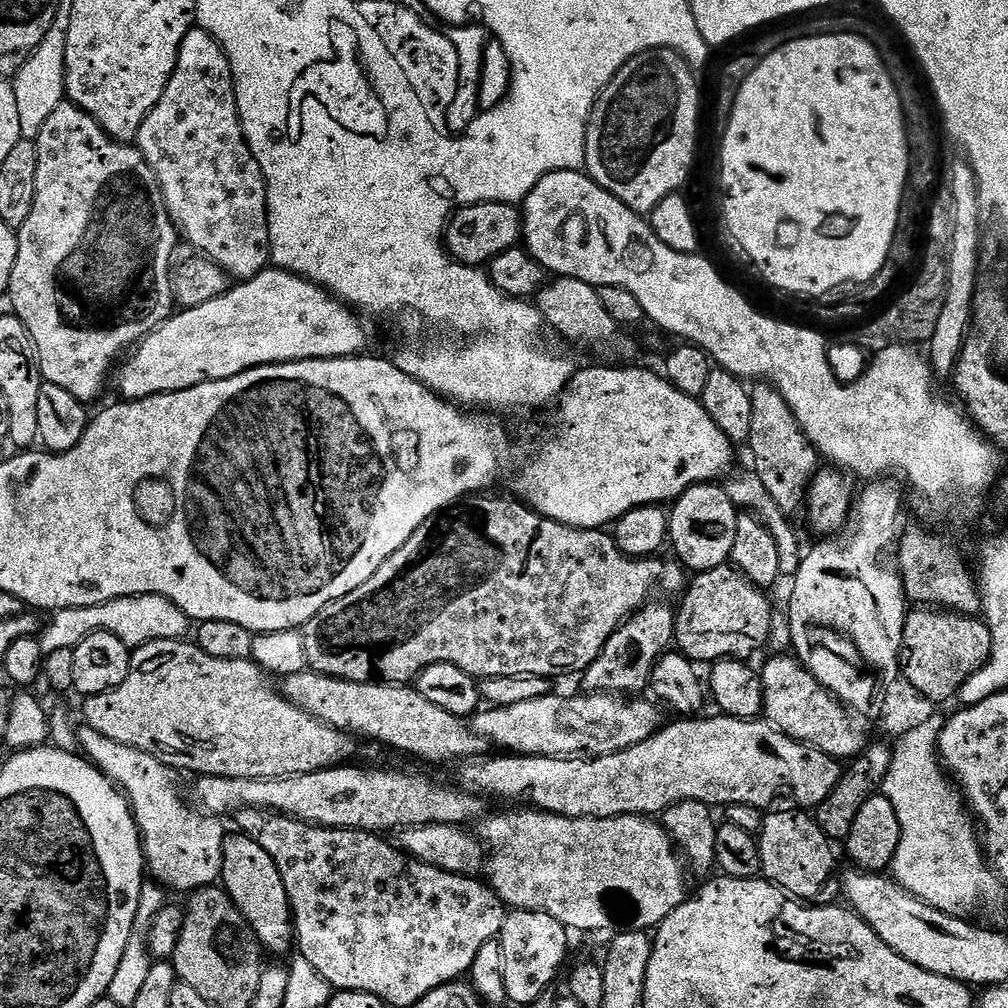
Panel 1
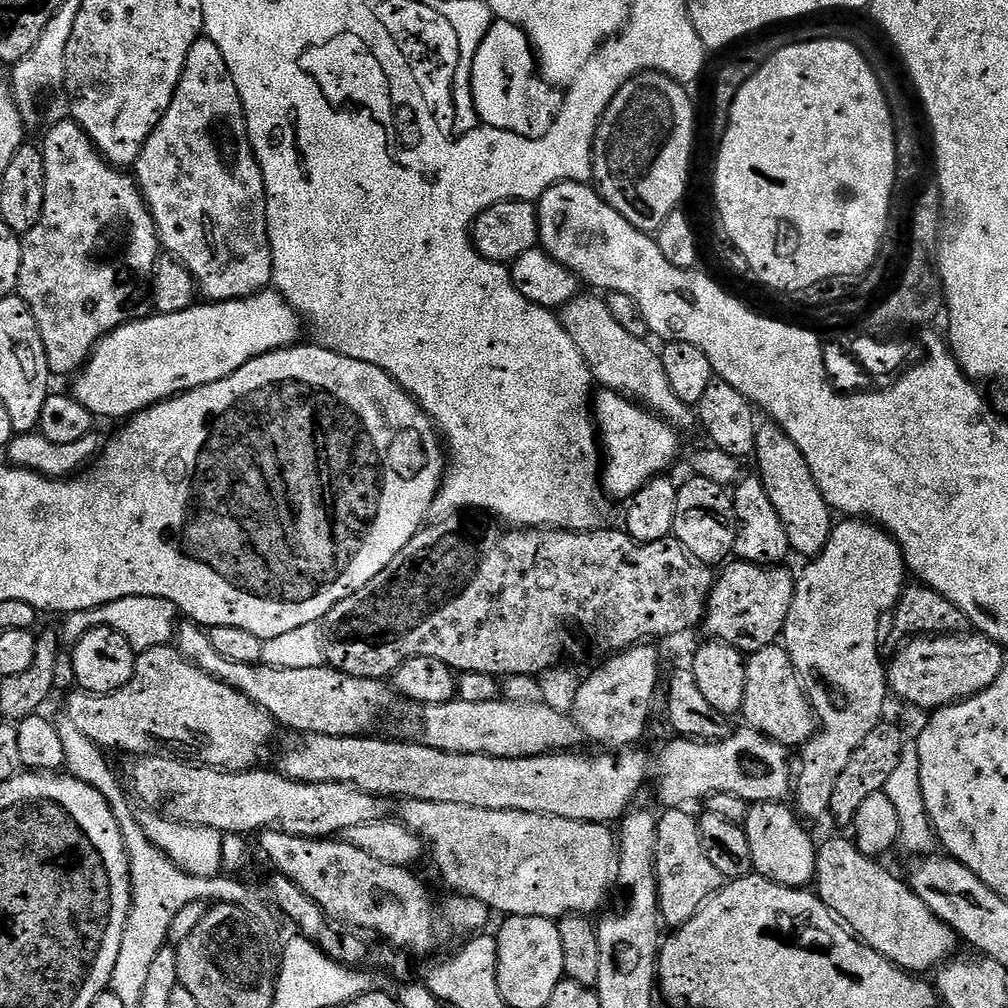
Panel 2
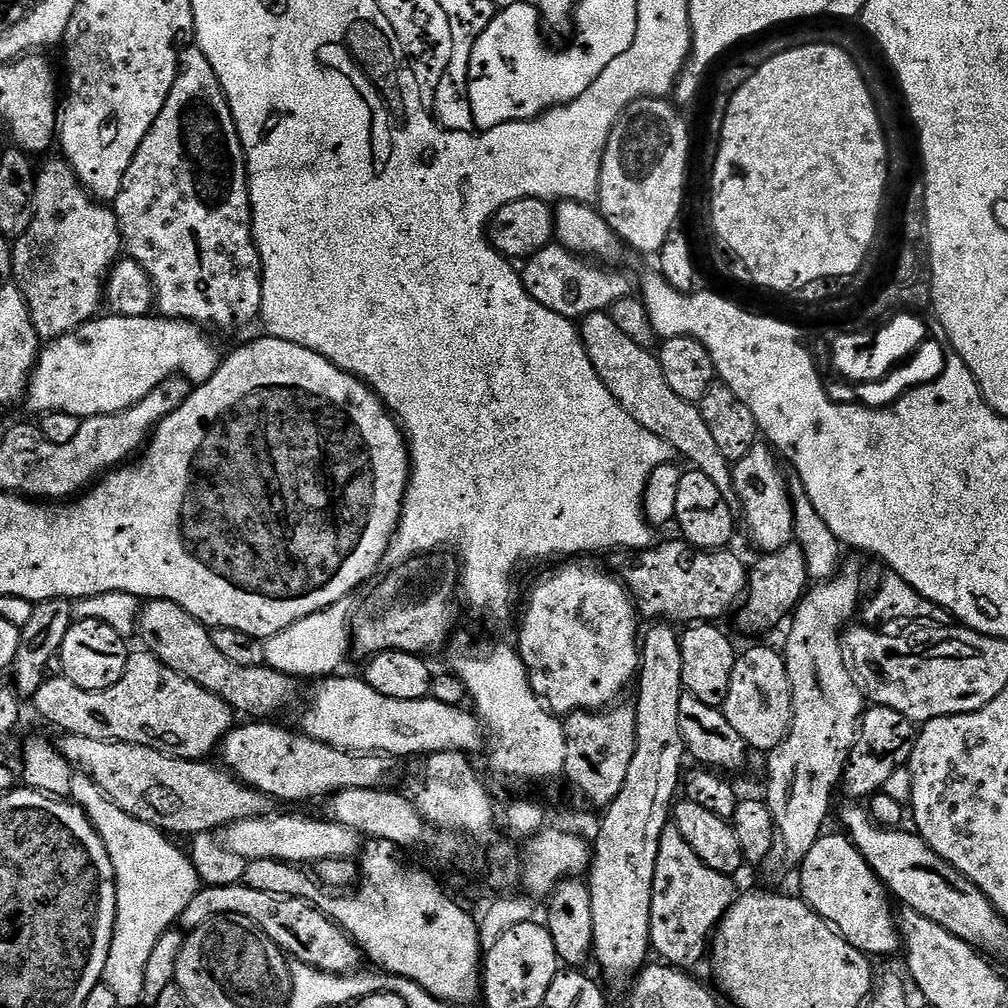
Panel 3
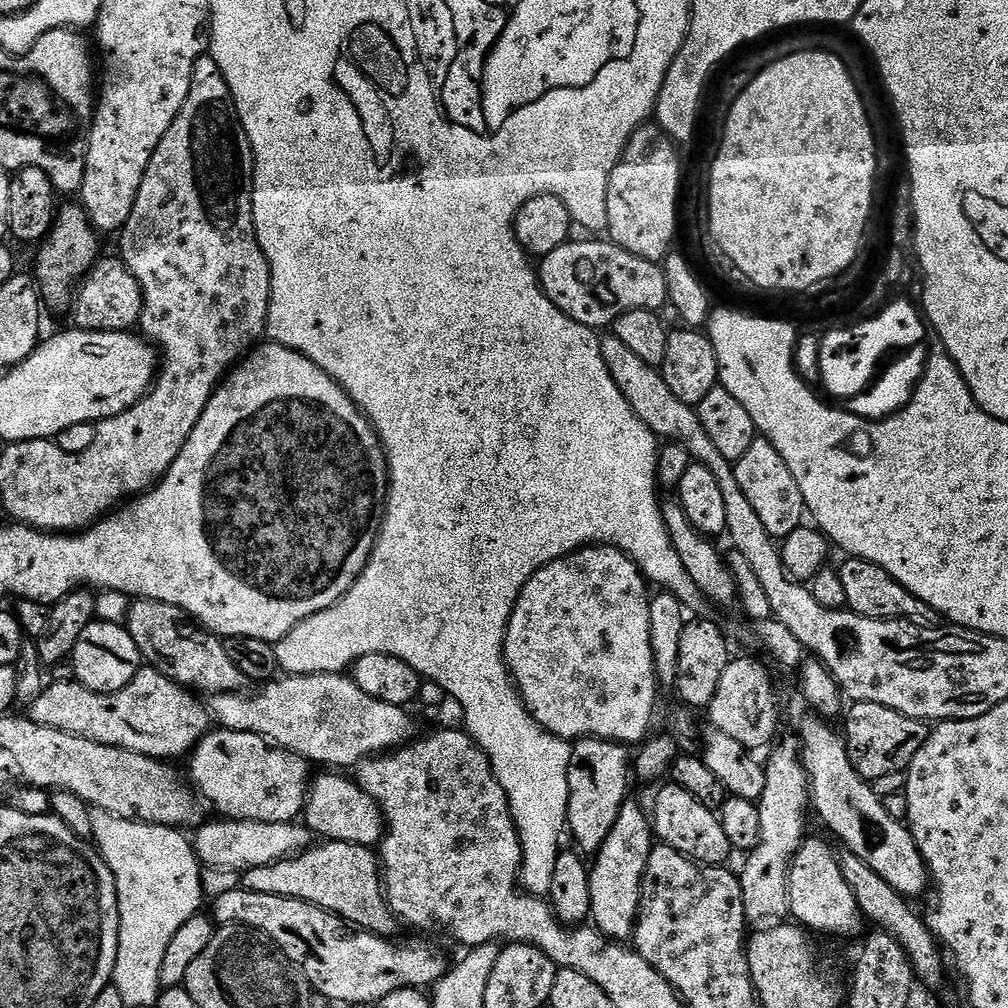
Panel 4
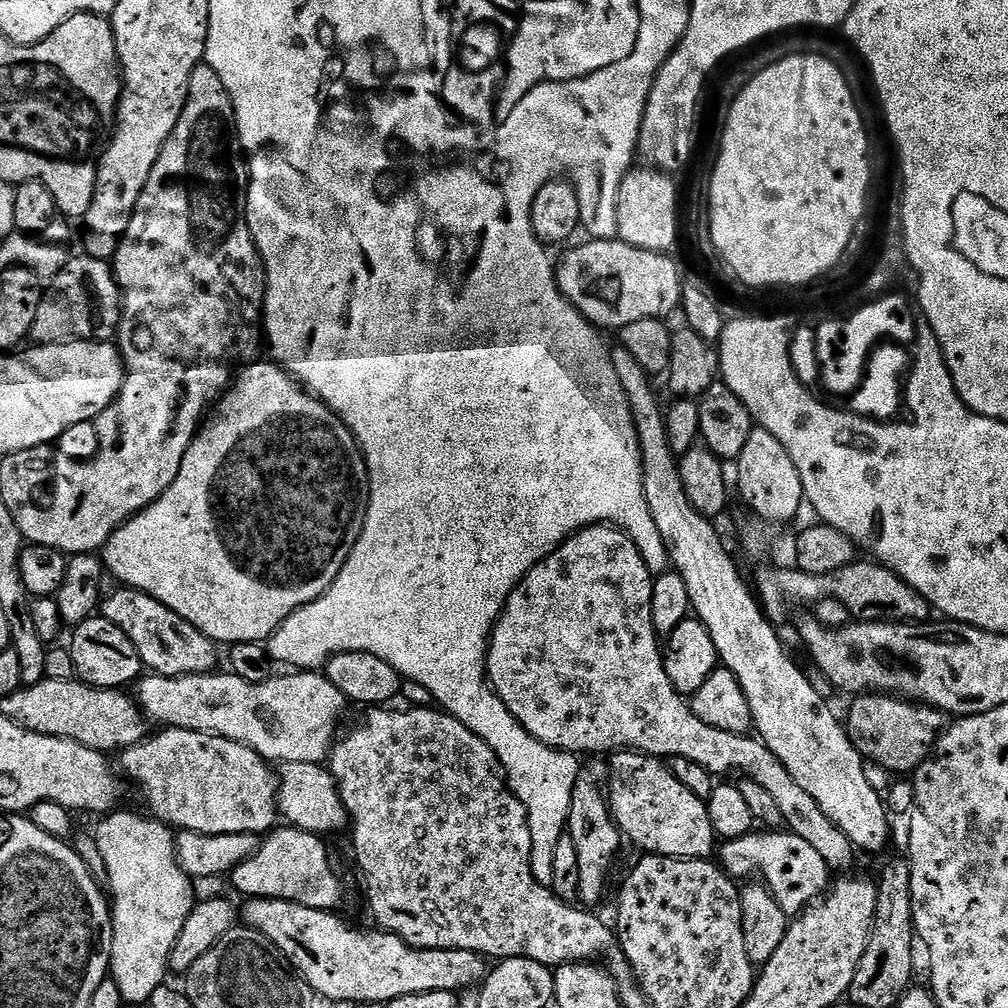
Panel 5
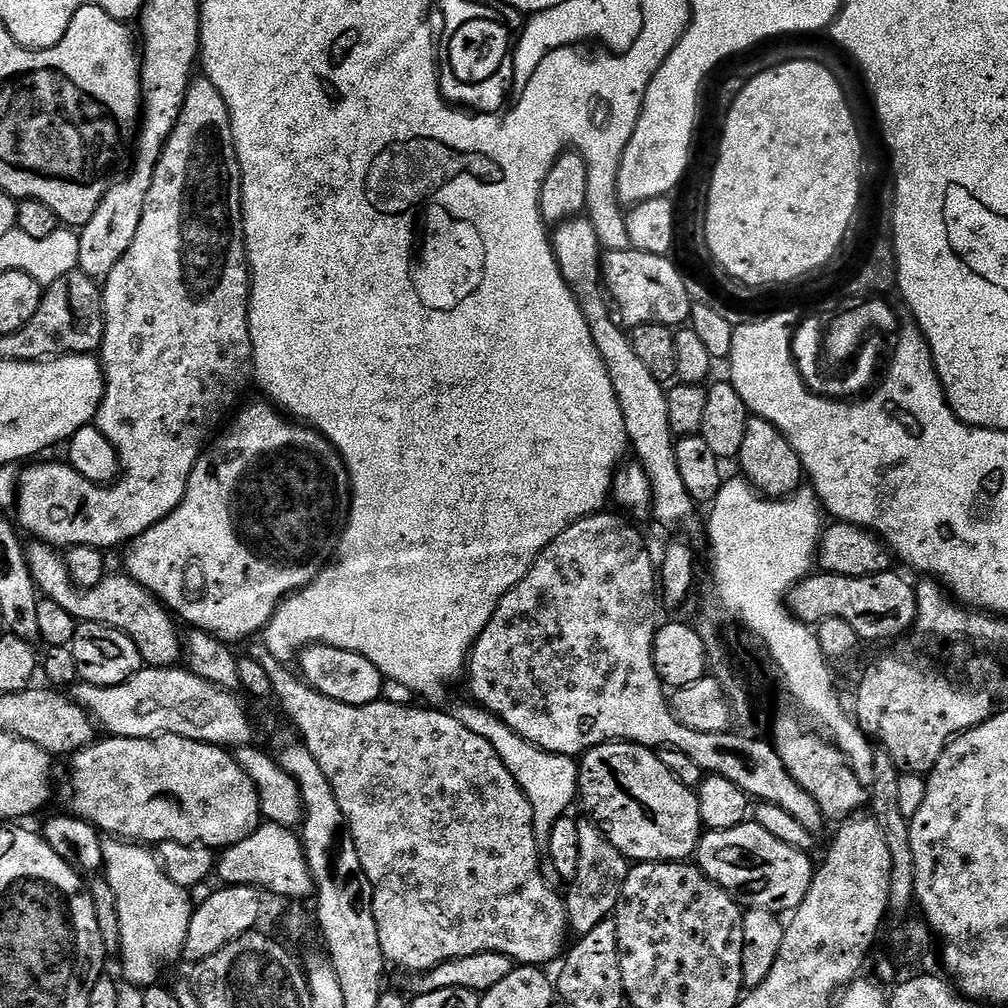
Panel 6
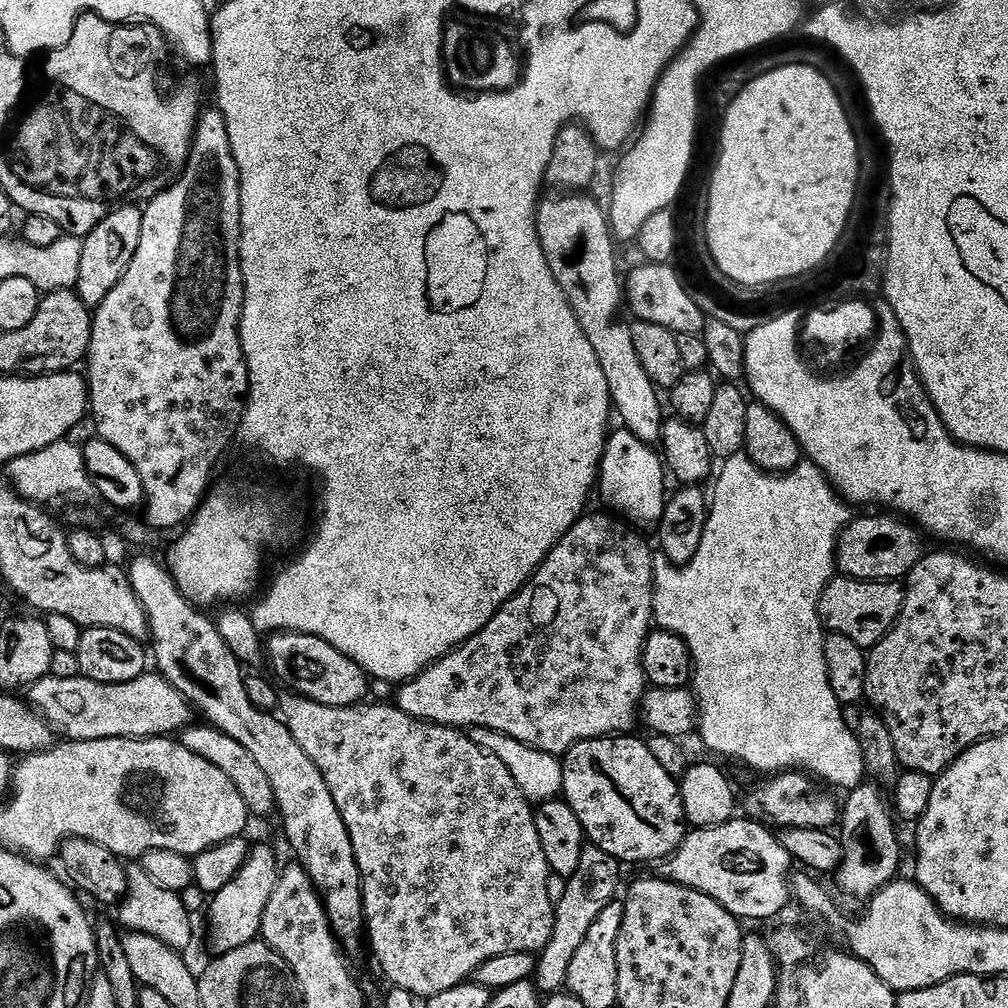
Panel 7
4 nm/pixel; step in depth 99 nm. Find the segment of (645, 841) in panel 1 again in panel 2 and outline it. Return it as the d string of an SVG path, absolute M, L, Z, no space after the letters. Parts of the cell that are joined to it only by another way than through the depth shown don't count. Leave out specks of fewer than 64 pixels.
M404 800L401 803L399 819L407 828L416 833L425 845L430 849L430 856L436 859L436 868L440 871L440 876L449 884L449 889L455 893L478 898L493 913L504 912L505 917L509 916L541 916L556 920L561 916L573 914L593 914L604 904L604 899L608 896L608 891L616 888L616 875L620 869L618 859L618 848L614 843L614 832L608 824L589 824L583 820L571 820L570 818L558 818L557 816L547 816L546 814L534 814L533 812L523 812L522 810L478 810L474 806L458 806L450 802L426 802L425 800Z

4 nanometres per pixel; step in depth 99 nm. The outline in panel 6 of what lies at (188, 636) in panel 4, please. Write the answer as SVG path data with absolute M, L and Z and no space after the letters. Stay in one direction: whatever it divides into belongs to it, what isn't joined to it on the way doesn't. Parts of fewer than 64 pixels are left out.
M32 542L27 545L28 566L37 589L45 600L53 600L70 610L78 622L85 624L105 624L130 638L138 646L141 661L150 668L170 668L182 660L182 640L176 637L176 626L167 608L152 593L131 576L105 575L104 581L93 588L83 590L68 579L68 566L65 557L51 544Z

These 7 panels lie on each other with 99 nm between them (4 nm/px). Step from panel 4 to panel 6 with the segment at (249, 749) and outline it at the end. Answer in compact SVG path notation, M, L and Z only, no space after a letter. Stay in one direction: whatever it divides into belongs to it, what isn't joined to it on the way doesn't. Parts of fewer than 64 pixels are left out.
M174 734L153 736L151 740L113 735L104 739L108 740L97 739L71 757L73 776L70 812L87 820L105 837L145 846L182 842L223 850L231 844L242 842L242 838L260 827L262 817L258 790L229 749Z

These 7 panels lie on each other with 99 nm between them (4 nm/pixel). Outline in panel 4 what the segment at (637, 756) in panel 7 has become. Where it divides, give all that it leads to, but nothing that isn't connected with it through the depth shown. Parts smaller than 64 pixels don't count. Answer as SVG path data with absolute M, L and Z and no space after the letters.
M668 782L656 796L650 807L650 819L655 839L662 844L669 844L684 856L689 856L697 864L705 866L724 866L729 863L728 855L734 849L730 838L726 838L726 830L722 830L719 815L713 809L702 806L694 794L686 794L678 785Z

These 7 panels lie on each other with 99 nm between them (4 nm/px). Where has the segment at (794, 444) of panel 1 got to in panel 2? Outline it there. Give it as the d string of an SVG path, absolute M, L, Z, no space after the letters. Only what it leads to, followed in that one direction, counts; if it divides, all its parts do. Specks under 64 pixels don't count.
M765 422L756 429L755 460L755 471L762 486L766 486L766 494L770 494L774 510L778 510L782 526L786 526L786 538L790 542L792 552L804 556L803 558L819 556L832 533L834 513L828 507L826 498L822 498L822 490L818 490L818 482L814 482L814 474L810 474L810 466L802 450L794 446L792 439L777 424Z

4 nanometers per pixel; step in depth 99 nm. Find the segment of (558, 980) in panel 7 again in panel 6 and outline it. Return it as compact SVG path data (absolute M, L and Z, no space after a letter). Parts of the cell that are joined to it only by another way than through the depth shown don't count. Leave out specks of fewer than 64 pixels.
M591 819L579 821L578 874L574 874L574 878L567 885L568 896L566 892L563 897L569 929L577 937L590 934L590 930L594 930L598 922L609 919L615 913L629 867L630 861L604 837L602 829L596 827Z

